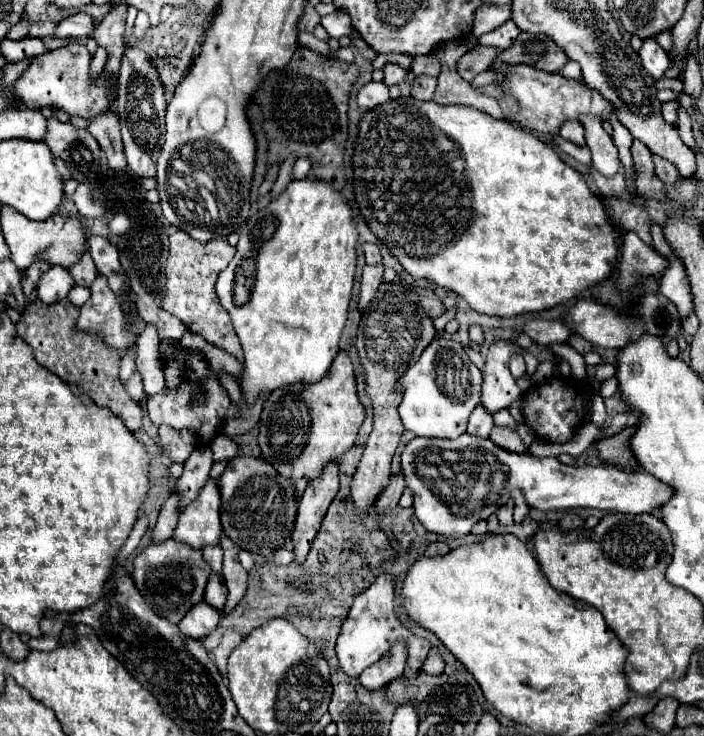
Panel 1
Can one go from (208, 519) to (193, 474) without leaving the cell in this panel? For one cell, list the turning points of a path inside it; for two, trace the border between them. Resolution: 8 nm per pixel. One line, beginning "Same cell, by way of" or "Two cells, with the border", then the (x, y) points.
Two cells, with the border (181, 509), (195, 500), (210, 478)

